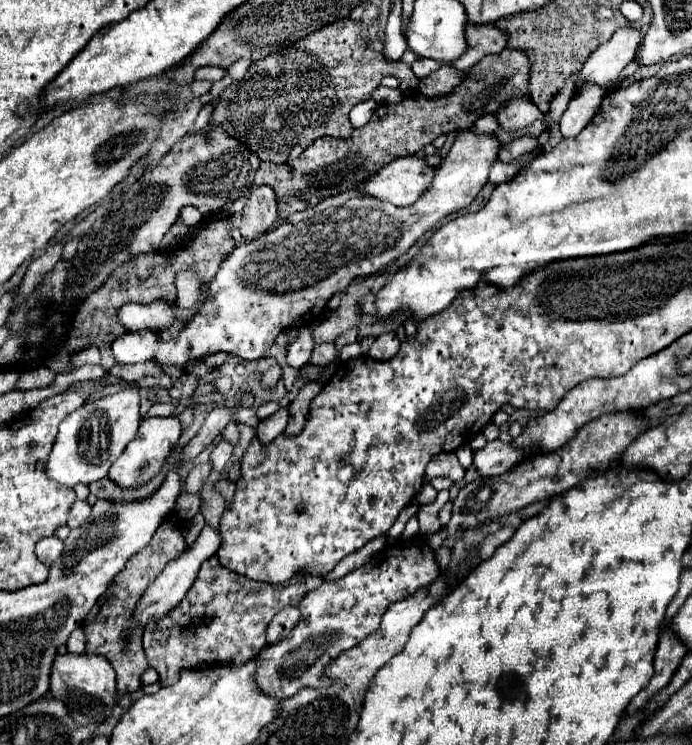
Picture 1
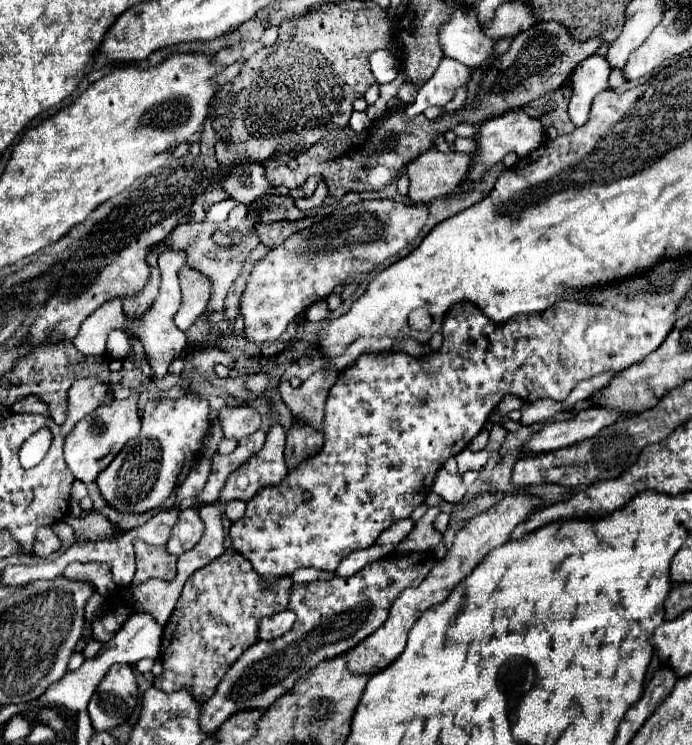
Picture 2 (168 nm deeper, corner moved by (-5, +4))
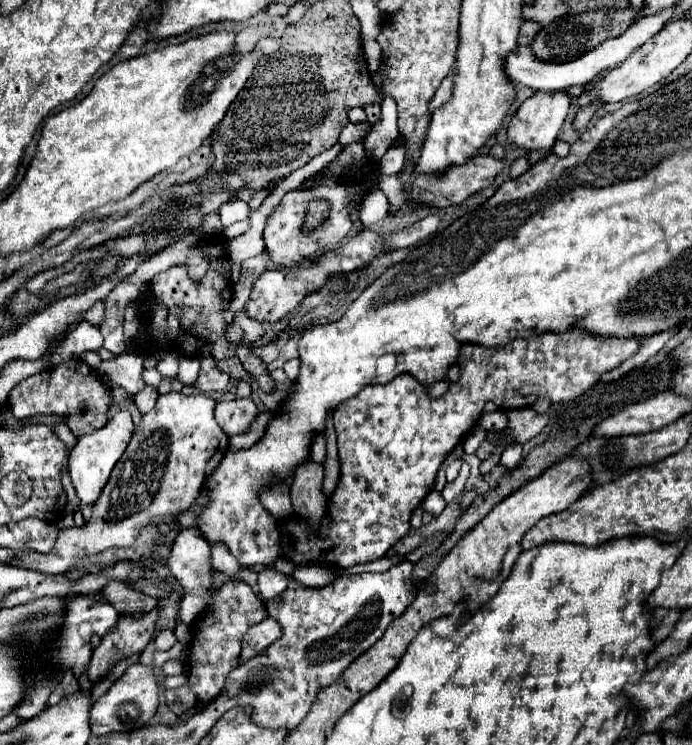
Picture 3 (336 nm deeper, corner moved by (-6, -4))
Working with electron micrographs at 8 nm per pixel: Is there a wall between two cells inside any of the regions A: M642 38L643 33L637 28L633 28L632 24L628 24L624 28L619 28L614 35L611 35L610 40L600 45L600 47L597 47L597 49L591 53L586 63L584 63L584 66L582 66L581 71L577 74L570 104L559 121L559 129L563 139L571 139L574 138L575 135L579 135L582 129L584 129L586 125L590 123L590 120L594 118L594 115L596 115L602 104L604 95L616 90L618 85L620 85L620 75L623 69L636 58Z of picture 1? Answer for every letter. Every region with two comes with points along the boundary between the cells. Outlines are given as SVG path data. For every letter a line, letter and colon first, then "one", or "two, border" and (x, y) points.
A: two, border (606, 93), (596, 83), (585, 82), (573, 96)

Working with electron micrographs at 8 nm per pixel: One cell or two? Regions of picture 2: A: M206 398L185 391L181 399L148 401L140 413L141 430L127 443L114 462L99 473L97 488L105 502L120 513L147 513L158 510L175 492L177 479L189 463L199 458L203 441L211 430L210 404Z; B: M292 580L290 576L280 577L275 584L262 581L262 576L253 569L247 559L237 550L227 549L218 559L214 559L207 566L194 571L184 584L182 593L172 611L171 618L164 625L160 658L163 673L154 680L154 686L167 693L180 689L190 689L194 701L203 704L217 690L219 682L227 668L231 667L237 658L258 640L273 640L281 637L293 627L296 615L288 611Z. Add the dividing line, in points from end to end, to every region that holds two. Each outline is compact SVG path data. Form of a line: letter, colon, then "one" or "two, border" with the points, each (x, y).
A: one
B: two, border (286, 610), (268, 615), (258, 625), (258, 639)

